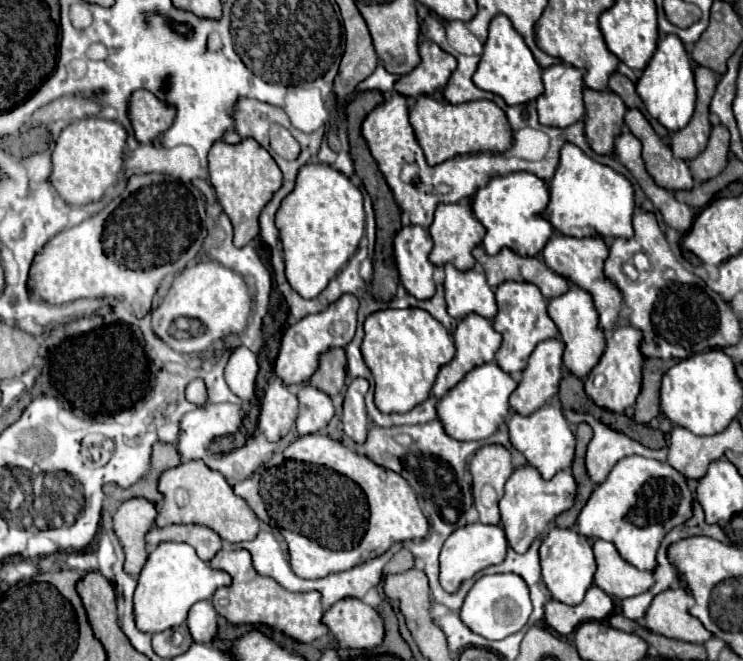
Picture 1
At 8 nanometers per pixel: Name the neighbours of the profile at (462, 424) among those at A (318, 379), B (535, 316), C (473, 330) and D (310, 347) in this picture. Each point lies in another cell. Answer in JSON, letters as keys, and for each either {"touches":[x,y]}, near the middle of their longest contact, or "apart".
{"A":"apart","B":{"touches":[503,370]},"C":{"touches":[463,377]},"D":"apart"}

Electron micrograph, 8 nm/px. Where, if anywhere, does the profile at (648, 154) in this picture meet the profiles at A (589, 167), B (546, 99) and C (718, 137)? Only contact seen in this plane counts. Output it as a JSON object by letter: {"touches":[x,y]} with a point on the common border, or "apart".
{"A":"apart","B":"apart","C":{"touches":[690,172]}}

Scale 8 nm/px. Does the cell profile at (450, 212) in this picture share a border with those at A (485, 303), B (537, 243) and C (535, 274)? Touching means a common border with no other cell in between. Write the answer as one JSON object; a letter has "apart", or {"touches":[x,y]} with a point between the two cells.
{"A":{"touches":[458,268]},"B":{"touches":[478,220]},"C":{"touches":[474,256]}}

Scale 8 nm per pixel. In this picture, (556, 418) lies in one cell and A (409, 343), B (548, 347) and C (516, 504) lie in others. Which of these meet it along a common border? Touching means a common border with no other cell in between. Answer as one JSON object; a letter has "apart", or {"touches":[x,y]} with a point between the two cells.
{"A":"apart","B":{"touches":[532,412]},"C":{"touches":[541,475]}}

